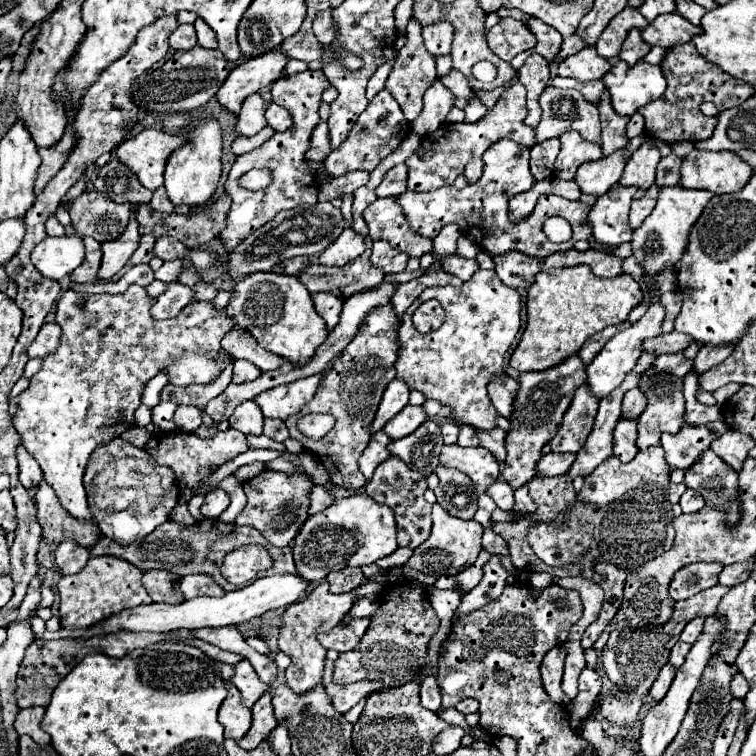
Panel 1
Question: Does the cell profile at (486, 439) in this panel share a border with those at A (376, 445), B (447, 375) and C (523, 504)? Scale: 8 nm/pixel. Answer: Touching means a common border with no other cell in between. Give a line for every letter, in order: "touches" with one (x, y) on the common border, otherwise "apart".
A: apart
B: touches (486, 429)
C: apart

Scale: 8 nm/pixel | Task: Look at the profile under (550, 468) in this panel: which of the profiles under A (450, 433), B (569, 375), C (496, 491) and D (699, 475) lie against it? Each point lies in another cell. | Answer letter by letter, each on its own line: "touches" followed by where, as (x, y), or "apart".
A: apart
B: touches (535, 465)
C: apart
D: apart

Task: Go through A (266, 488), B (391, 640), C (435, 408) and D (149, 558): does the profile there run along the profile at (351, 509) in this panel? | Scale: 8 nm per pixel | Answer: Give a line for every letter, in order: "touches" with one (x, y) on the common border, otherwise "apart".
A: touches (301, 527)
B: apart
C: apart
D: touches (293, 560)

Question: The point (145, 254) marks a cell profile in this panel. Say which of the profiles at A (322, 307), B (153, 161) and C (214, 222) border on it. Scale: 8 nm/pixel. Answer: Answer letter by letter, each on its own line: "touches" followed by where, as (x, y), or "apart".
A: apart
B: apart
C: touches (149, 234)

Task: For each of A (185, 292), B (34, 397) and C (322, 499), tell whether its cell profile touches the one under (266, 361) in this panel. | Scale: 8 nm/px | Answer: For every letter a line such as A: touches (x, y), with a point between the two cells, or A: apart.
A: apart
B: touches (222, 338)
C: apart

